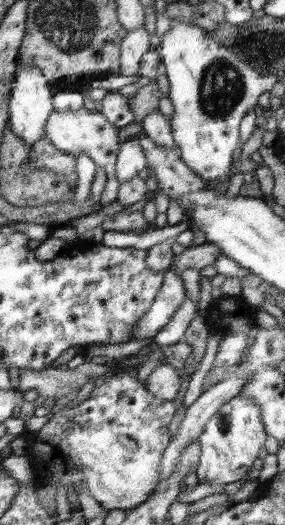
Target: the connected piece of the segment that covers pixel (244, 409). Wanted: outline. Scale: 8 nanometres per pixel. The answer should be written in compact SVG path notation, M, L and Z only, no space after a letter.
M237 396L227 402L205 423L200 434L201 456L198 463L198 484L230 484L247 476L249 468L257 460L267 438L266 428L261 420L261 408L251 398Z

